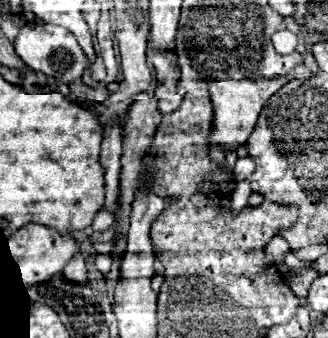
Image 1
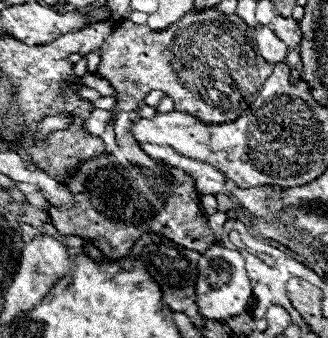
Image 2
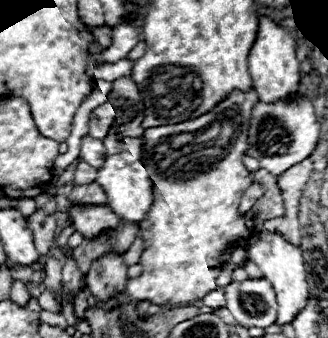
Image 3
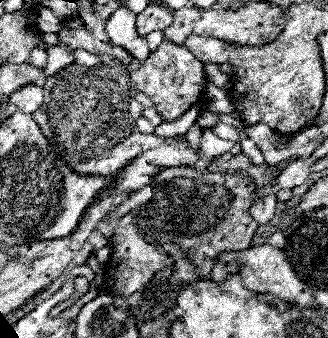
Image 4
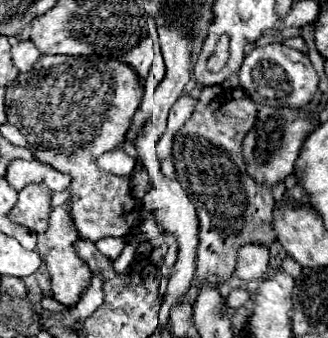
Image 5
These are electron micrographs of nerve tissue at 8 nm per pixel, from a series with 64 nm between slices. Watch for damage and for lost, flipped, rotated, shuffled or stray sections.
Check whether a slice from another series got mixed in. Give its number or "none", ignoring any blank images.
3

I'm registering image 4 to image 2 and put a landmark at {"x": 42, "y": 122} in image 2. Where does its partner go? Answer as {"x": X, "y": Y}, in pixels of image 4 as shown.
{"x": 258, "y": 132}

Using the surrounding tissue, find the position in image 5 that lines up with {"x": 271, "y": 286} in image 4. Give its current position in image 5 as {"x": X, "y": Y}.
{"x": 324, "y": 241}

